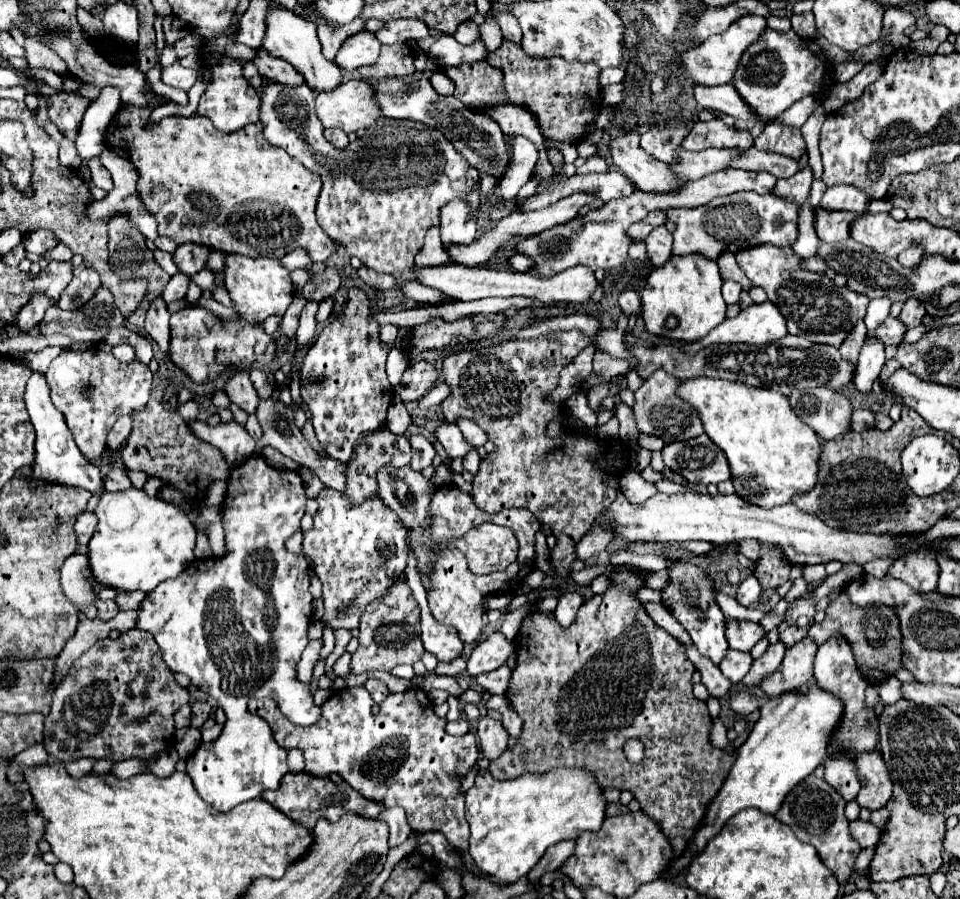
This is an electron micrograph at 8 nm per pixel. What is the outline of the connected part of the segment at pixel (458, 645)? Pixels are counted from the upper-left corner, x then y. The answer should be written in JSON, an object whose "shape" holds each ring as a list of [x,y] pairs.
{"shape":[[[413,592],[413,598],[417,600],[421,608],[421,640],[425,644],[425,650],[435,654],[439,662],[453,662],[457,656],[461,656],[463,640],[459,638],[459,632],[455,626],[445,626],[429,614],[429,606],[425,602],[423,592]]]}

